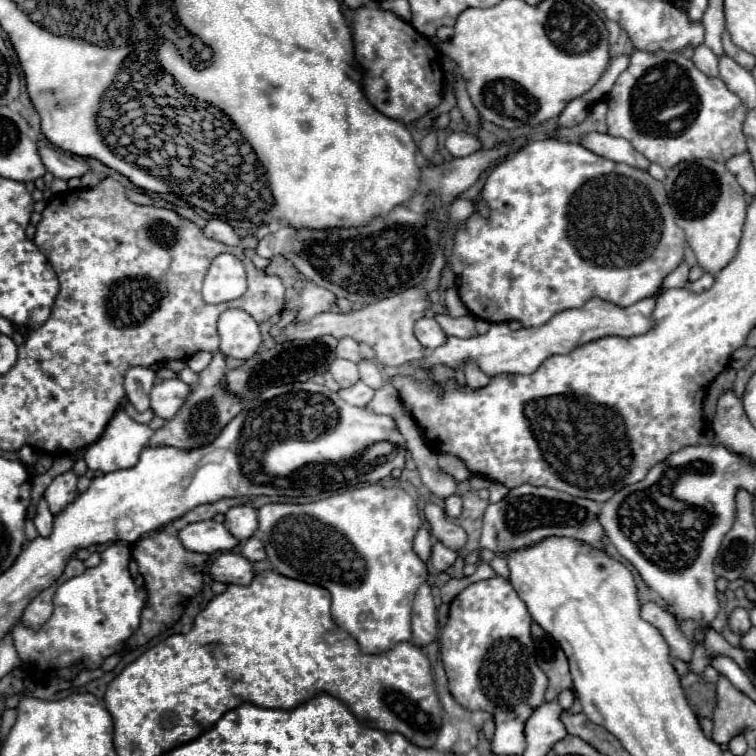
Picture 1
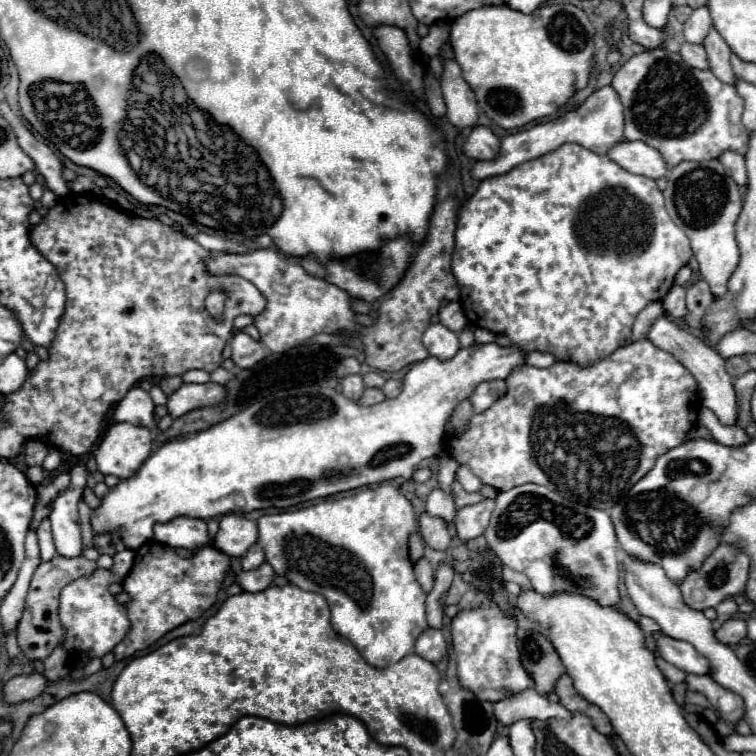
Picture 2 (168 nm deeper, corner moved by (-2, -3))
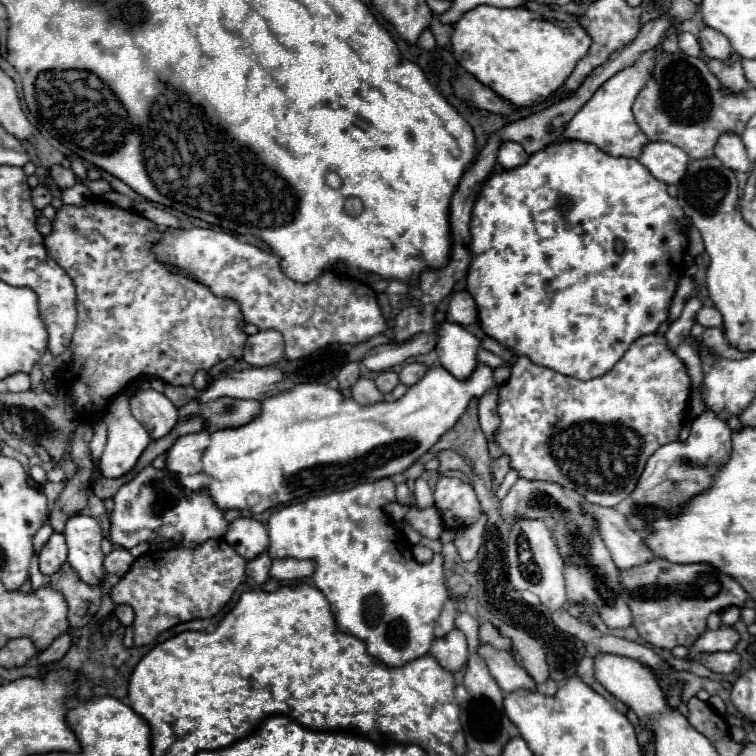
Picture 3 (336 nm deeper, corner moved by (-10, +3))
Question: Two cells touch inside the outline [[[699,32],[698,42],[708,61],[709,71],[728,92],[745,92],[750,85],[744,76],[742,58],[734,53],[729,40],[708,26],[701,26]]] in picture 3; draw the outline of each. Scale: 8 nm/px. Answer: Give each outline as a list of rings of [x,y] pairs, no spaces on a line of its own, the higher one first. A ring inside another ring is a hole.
[[[701,26],[699,32],[698,42],[700,42],[702,55],[706,60],[714,59],[720,60],[725,64],[731,63],[734,50],[732,50],[729,40],[721,32],[716,32],[713,28],[708,28],[708,26]]]
[[[734,53],[731,63],[725,64],[720,60],[708,59],[709,71],[718,78],[719,83],[728,92],[738,94],[745,92],[749,87],[749,83],[745,79],[742,58]]]

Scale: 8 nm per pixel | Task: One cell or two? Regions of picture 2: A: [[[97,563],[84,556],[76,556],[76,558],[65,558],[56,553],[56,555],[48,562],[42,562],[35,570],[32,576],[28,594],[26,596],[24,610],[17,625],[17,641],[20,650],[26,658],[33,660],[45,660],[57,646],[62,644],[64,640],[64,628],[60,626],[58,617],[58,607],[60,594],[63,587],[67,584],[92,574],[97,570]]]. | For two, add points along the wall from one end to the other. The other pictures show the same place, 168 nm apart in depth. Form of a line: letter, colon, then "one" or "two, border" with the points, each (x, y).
A: one

